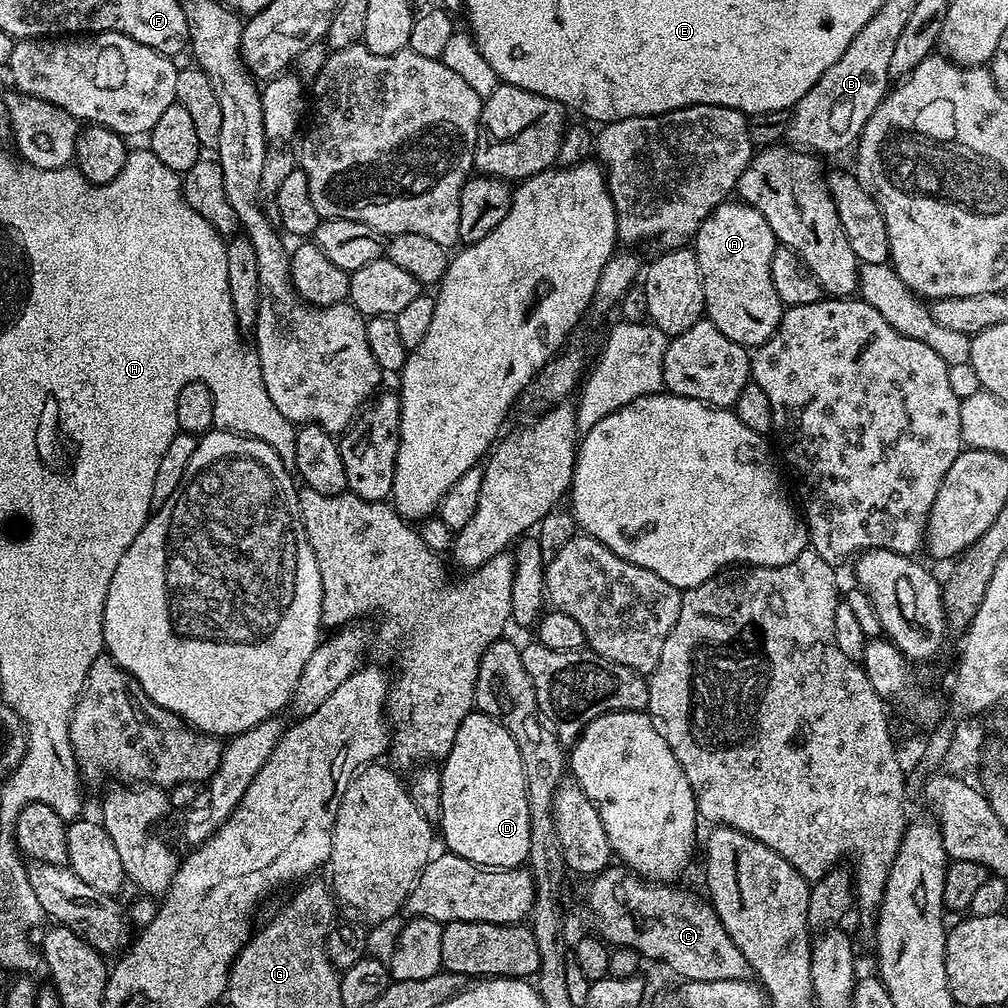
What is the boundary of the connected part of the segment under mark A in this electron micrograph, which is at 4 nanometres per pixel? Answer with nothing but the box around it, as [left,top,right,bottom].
[694,202,785,350]

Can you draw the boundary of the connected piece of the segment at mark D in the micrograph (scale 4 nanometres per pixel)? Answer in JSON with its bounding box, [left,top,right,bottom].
[438,710,530,870]

